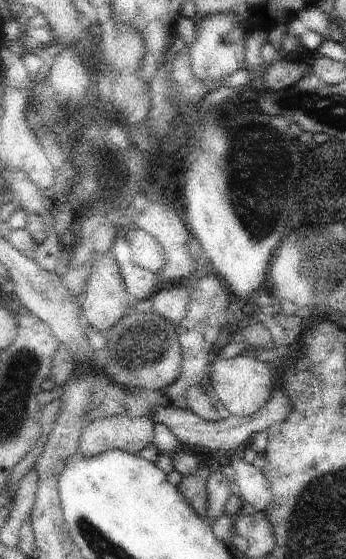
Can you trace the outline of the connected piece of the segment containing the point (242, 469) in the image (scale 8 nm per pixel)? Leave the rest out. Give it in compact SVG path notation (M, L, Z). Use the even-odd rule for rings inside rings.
M245 460L229 463L234 479L244 503L252 505L256 511L266 511L273 502L273 492L268 478L261 472L259 462L248 464Z

